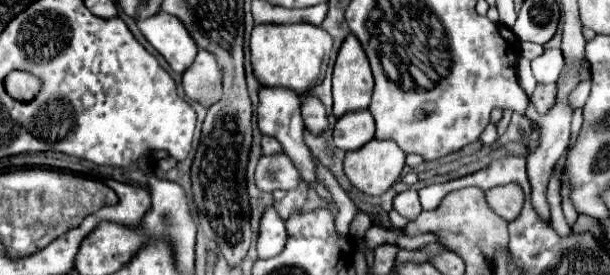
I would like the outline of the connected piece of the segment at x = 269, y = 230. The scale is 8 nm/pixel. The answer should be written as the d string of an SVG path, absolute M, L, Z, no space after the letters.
M267 207L261 217L259 225L259 239L257 239L257 253L261 259L273 257L281 253L287 241L285 221L279 217L279 213L273 207Z

